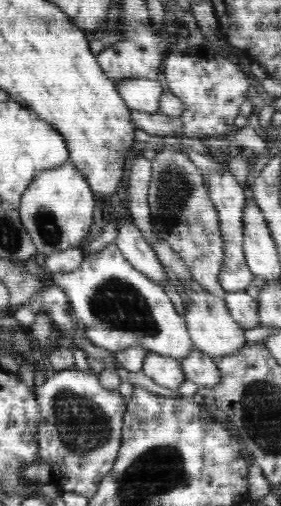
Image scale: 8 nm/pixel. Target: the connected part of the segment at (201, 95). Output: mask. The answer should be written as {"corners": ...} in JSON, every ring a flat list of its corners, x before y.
{"corners":[[174,52,166,55,162,71,167,78,169,90,181,99,184,109,180,114,182,120,181,137,205,139,208,137,225,137,234,134,239,128,235,126,235,118,239,116,241,104,251,98,251,84,247,74,243,72,238,61,218,52,206,58,188,52]]}

